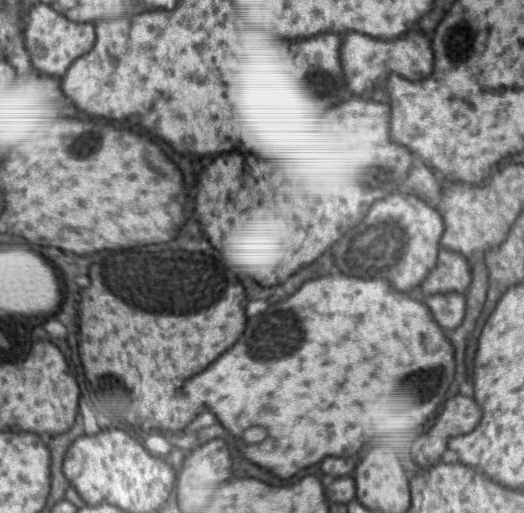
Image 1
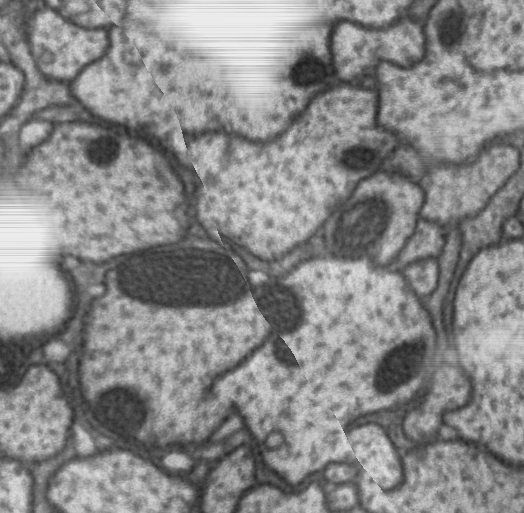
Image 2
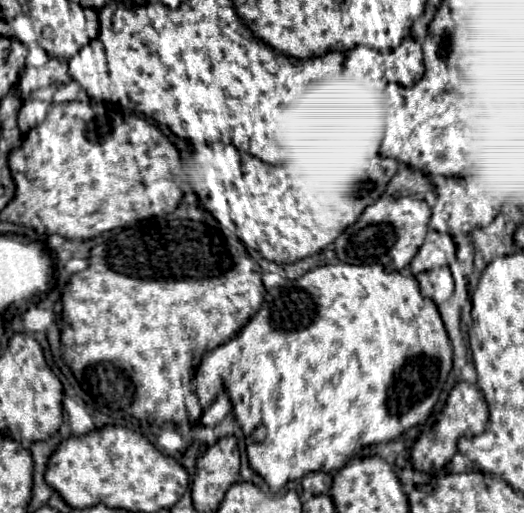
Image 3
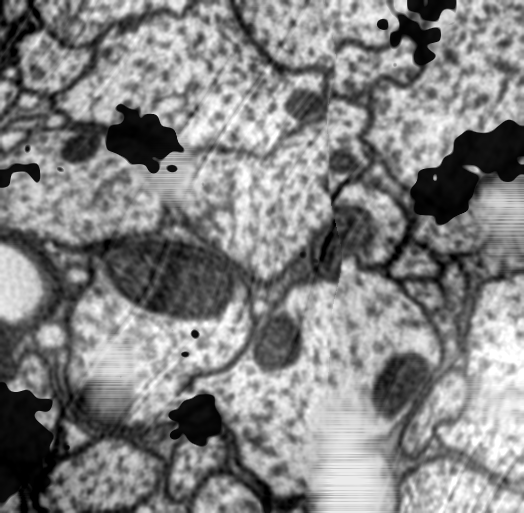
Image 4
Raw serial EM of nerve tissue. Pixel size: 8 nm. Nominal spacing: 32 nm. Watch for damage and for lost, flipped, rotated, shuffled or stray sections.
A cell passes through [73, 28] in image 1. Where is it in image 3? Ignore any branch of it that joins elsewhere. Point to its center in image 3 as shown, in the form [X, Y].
[62, 26]

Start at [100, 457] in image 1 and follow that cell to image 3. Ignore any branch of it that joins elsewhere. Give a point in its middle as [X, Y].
[126, 473]

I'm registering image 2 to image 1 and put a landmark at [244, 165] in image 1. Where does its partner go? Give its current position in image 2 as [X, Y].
[227, 146]

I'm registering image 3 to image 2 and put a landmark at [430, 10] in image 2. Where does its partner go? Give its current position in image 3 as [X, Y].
[428, 27]

